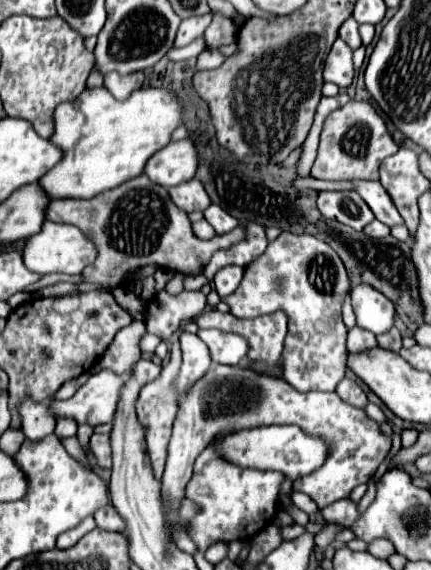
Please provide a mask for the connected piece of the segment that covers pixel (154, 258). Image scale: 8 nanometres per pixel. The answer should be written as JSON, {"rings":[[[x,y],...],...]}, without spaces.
{"rings":[[[145,175],[129,179],[127,183],[121,183],[111,191],[103,191],[91,199],[55,199],[47,205],[45,213],[47,221],[75,225],[95,243],[97,257],[91,267],[81,271],[81,277],[83,283],[97,283],[105,289],[127,287],[131,275],[149,263],[197,275],[217,249],[231,247],[231,243],[243,239],[241,227],[207,241],[197,239],[191,231],[187,213],[179,211],[171,199],[167,199],[165,187],[151,183]]]}

